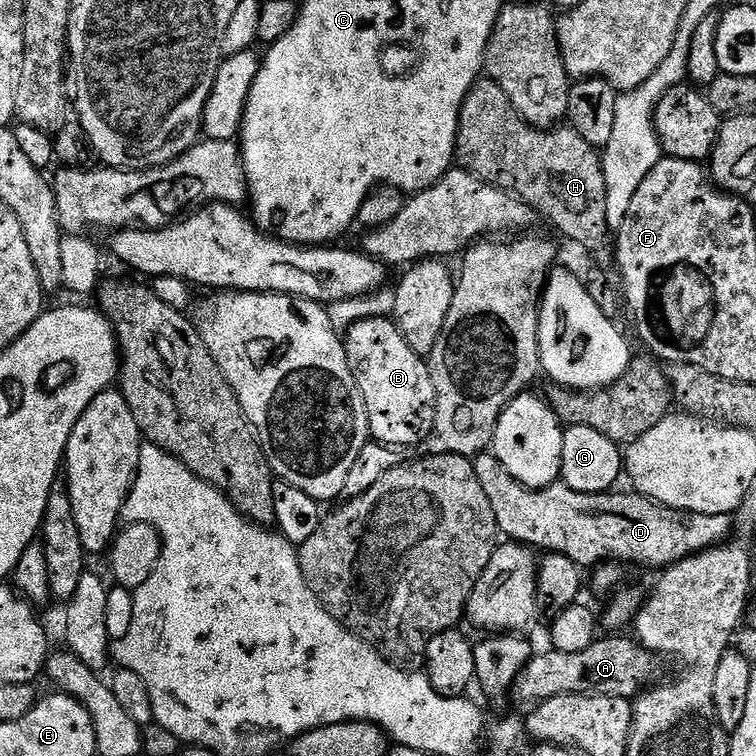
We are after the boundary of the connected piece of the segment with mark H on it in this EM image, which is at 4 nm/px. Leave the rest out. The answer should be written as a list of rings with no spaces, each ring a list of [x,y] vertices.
[[[481,78],[469,90],[460,111],[454,160],[478,179],[525,200],[574,243],[585,244],[592,252],[602,251],[607,244],[609,247],[601,153],[571,126],[541,130],[526,123],[496,81]]]

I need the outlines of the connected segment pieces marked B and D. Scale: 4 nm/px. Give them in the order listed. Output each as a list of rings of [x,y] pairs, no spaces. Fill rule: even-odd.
[[[368,316],[365,320],[350,325],[348,336],[346,332],[346,347],[350,370],[354,374],[368,411],[368,430],[371,439],[389,449],[415,449],[434,430],[436,417],[436,391],[425,357],[410,350],[406,338],[402,338],[398,326],[391,319],[383,320],[380,316]]]
[[[491,451],[480,453],[475,457],[474,470],[478,474],[478,482],[482,482],[482,490],[486,490],[486,496],[490,498],[490,504],[494,506],[494,518],[496,519],[496,527],[501,533],[504,532],[509,541],[525,545],[533,550],[541,550],[545,553],[557,552],[566,558],[570,558],[580,567],[581,570],[592,570],[605,562],[619,562],[625,566],[631,564],[641,564],[644,568],[657,568],[663,570],[669,564],[677,564],[686,558],[690,558],[699,552],[705,552],[711,548],[717,548],[719,544],[725,543],[729,539],[728,536],[734,532],[734,520],[732,516],[726,514],[694,514],[690,510],[678,510],[671,508],[665,504],[659,504],[656,500],[651,500],[649,496],[642,496],[635,490],[627,490],[628,492],[620,492],[621,490],[613,490],[610,492],[599,492],[598,494],[582,494],[578,490],[570,490],[570,486],[566,486],[563,482],[557,482],[546,486],[545,488],[527,488],[522,482],[518,482],[506,470],[506,466],[502,466],[502,462],[498,462],[498,458],[492,455]]]

